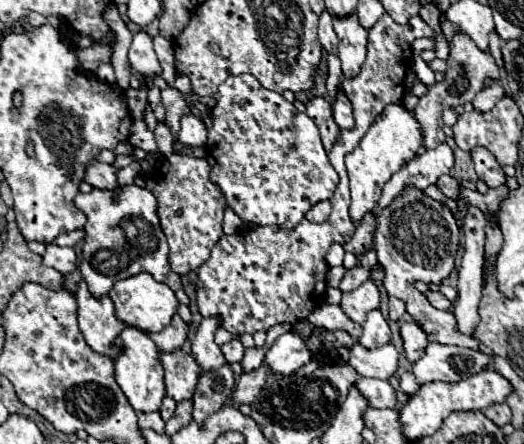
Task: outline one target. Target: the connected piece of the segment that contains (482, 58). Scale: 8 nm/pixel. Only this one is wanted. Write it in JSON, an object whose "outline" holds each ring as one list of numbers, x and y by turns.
{"outline":[[462,31,454,33,452,39,450,39,450,55,446,59,446,71,442,73,442,81,440,83,434,83,434,85,428,85,428,91,426,95,420,97,414,113,416,113,416,119,420,121,422,129,424,129,424,147,426,149,432,149,436,147,438,143,444,143,446,141,446,135,442,131,442,111,444,109,450,109,450,107,458,107,458,105,464,105,464,103,470,103,474,99,474,95,482,89,486,89,486,79,492,79,496,81,498,79,498,65,496,61,490,57,490,53,482,51,476,47,476,43]]}

